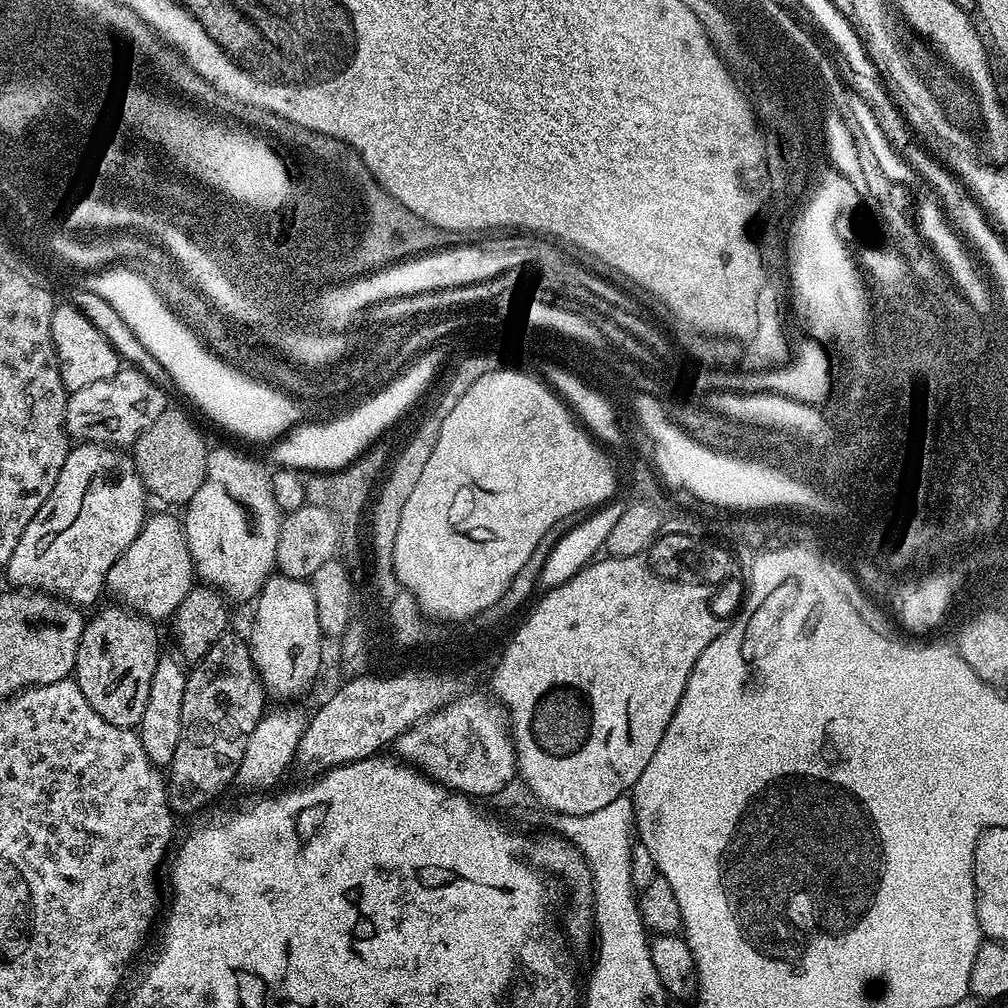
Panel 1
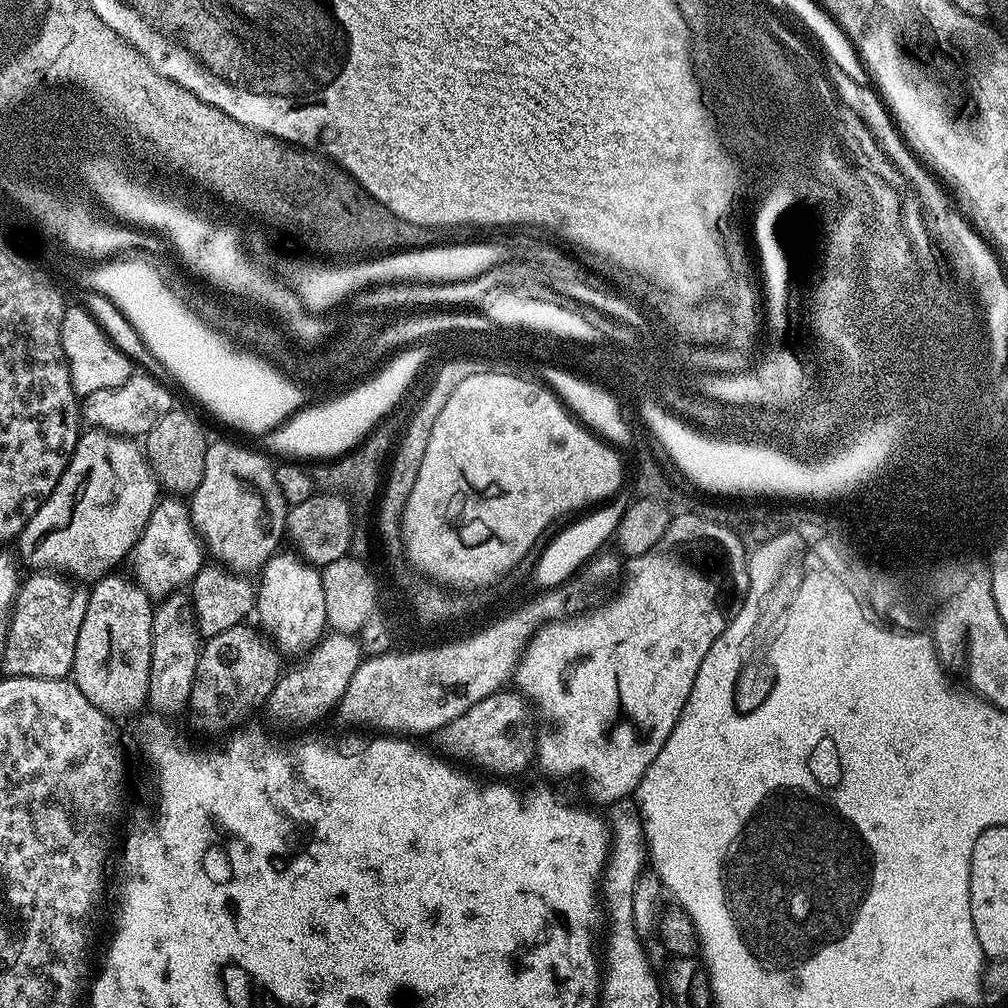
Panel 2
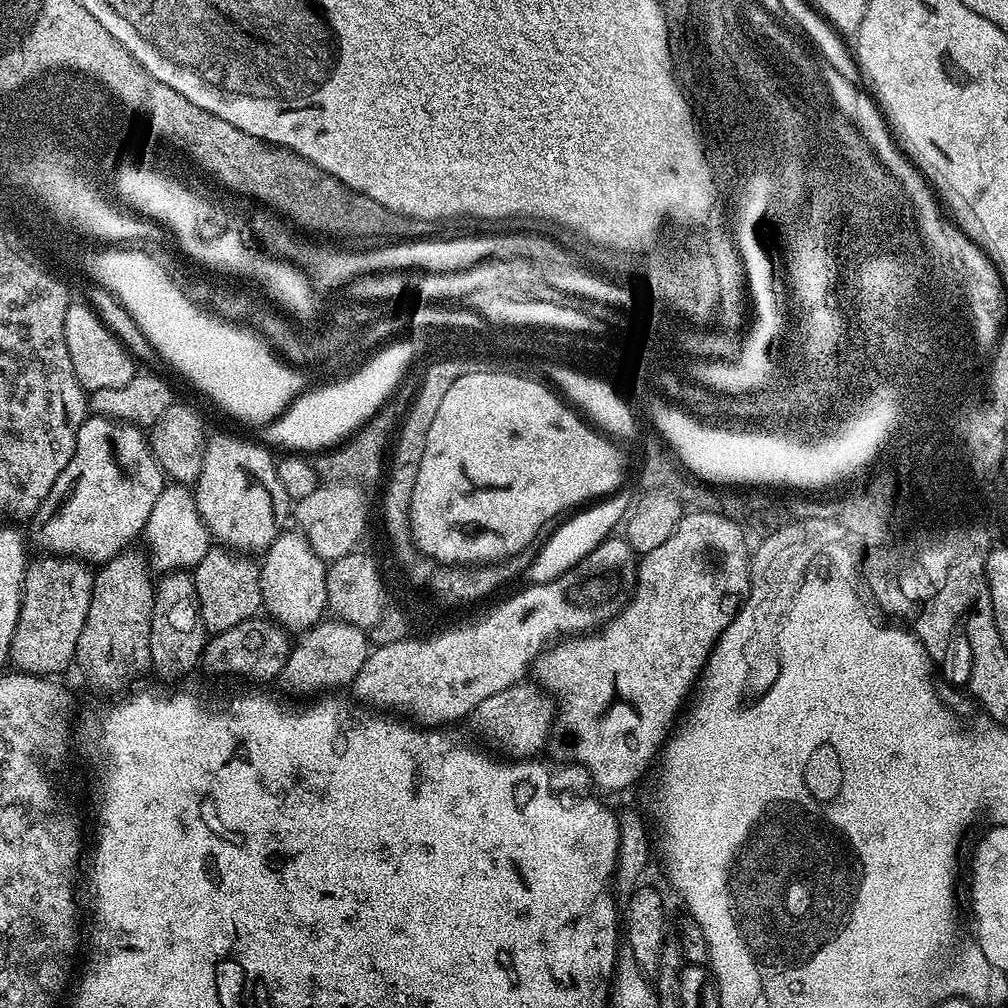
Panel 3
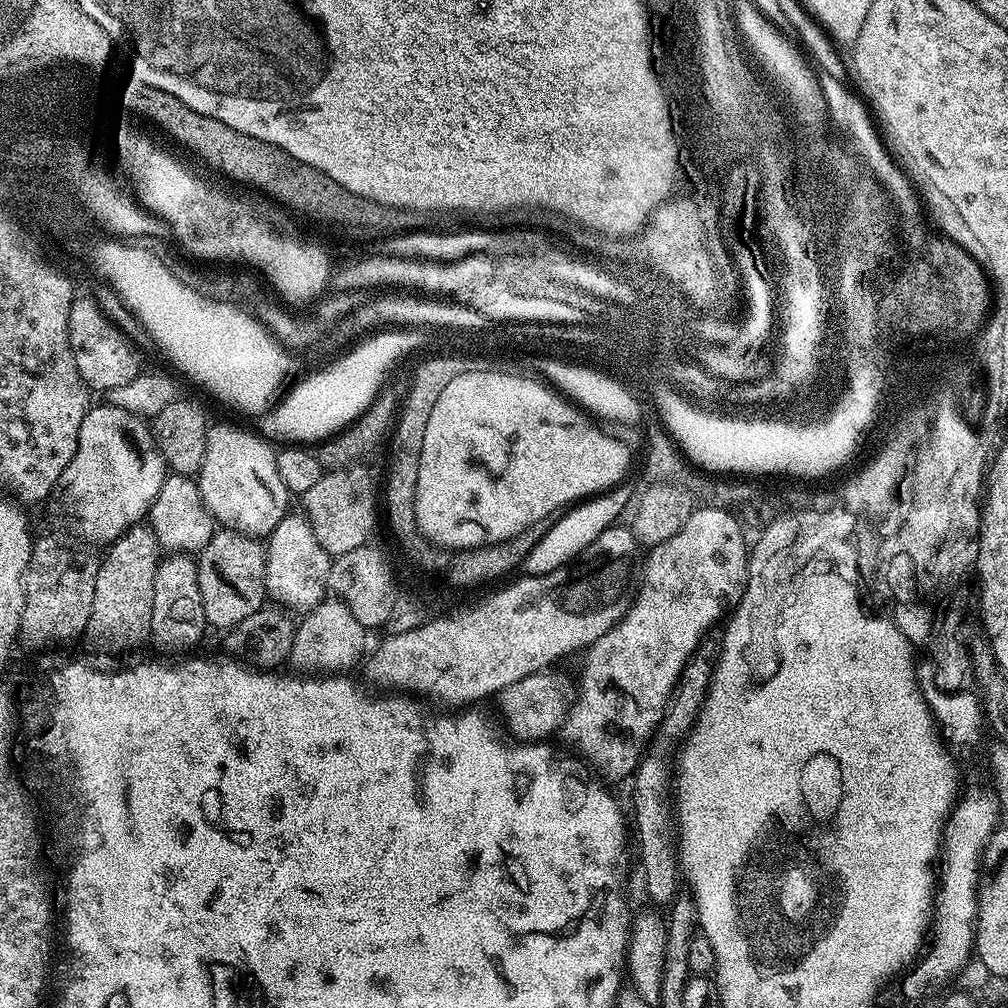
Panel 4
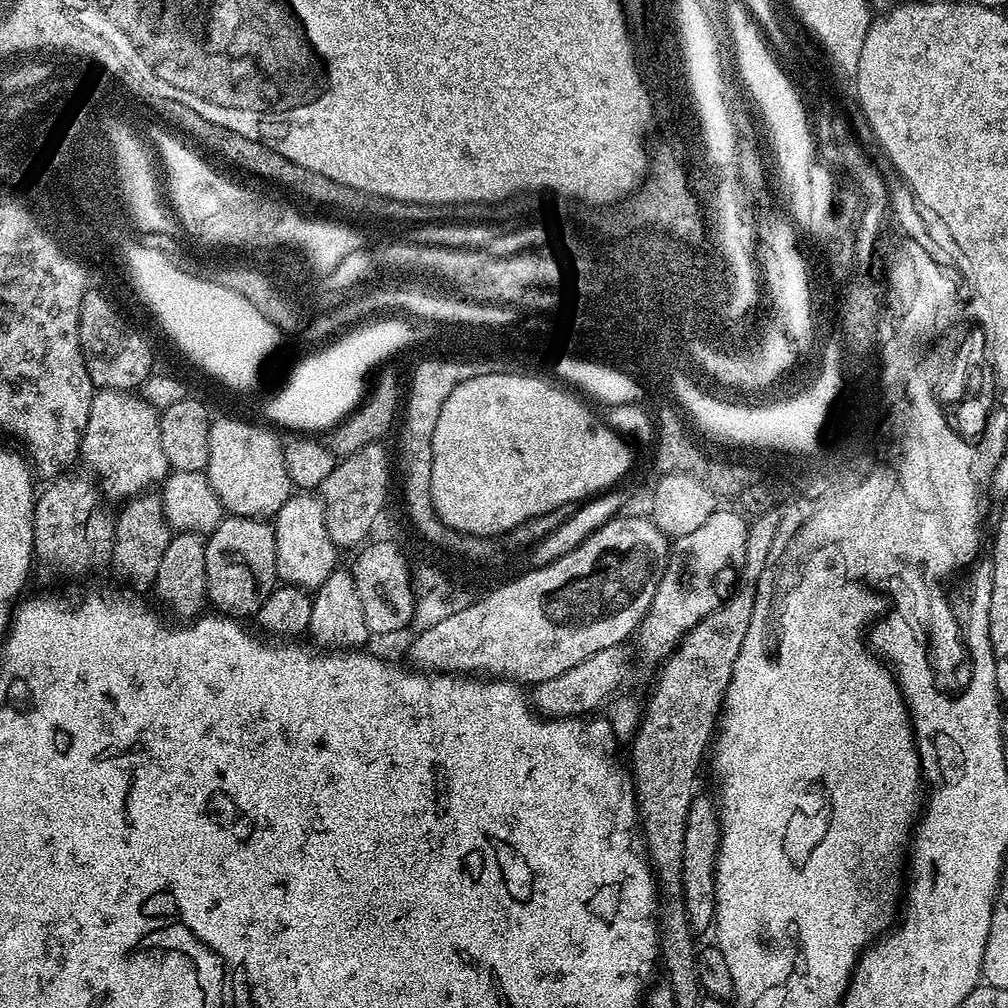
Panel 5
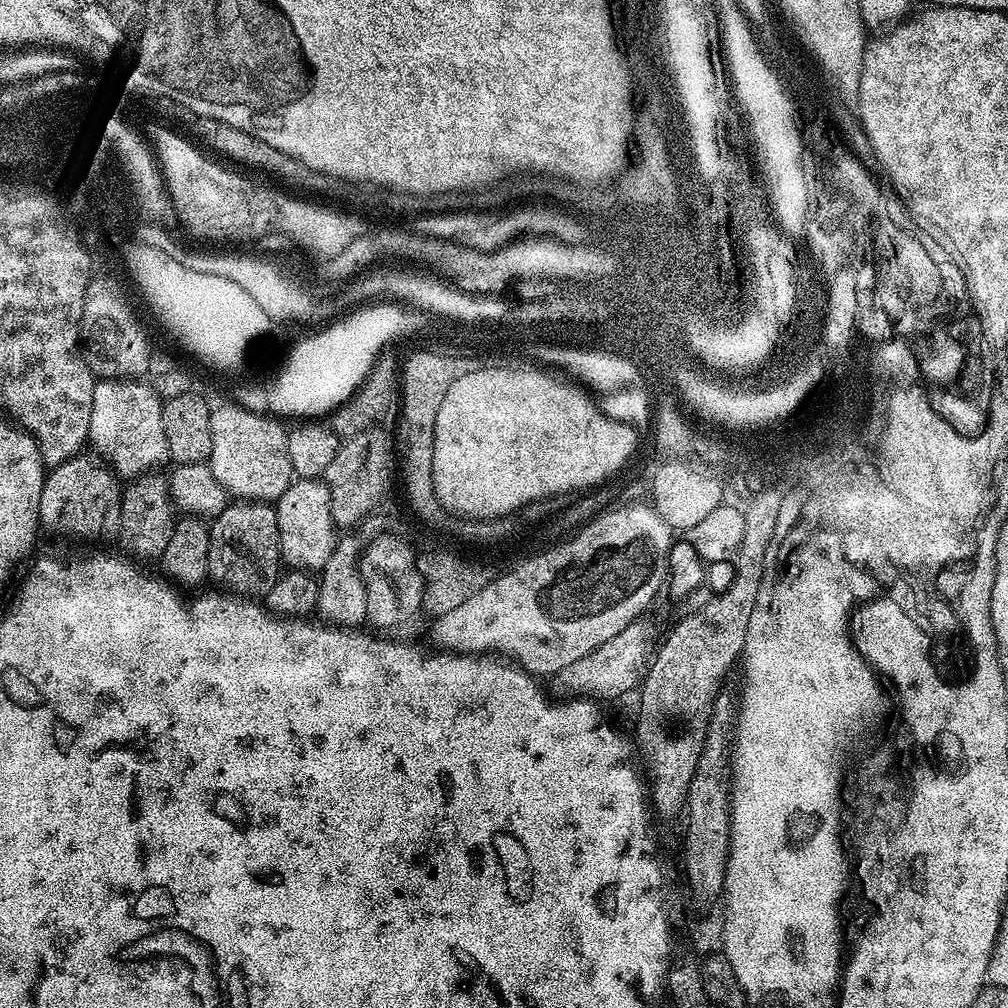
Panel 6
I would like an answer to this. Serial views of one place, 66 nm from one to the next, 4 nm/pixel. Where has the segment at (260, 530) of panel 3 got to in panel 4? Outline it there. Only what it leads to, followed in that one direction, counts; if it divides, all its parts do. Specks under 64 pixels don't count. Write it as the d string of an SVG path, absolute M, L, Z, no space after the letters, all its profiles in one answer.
M221 422L216 427L216 432L208 436L206 458L198 473L198 483L204 505L210 510L213 520L225 529L244 532L257 538L267 538L272 535L274 526L278 526L278 522L282 522L282 518L289 511L290 493L286 486L282 486L282 478L278 478L277 449L263 436L252 432L243 432L240 428L231 428L228 422Z

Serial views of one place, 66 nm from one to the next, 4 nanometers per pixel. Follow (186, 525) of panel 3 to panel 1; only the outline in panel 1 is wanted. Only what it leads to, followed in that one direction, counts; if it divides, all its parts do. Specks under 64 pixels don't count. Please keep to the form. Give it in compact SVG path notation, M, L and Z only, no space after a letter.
M156 512L145 519L138 538L110 566L106 585L109 593L117 596L123 607L148 617L153 622L167 621L194 587L192 555L184 533L181 517L168 512Z

